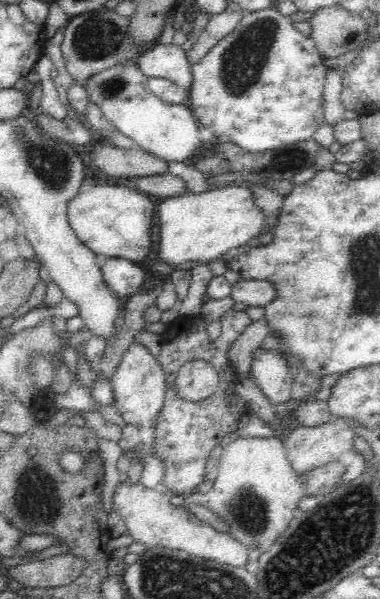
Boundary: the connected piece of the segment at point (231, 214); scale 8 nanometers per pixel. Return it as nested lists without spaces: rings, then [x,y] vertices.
[[[233,186],[198,194],[169,196],[159,204],[157,219],[160,235],[156,261],[167,270],[181,263],[217,259],[225,251],[247,244],[259,234],[266,222],[266,217],[253,202],[251,190]]]

